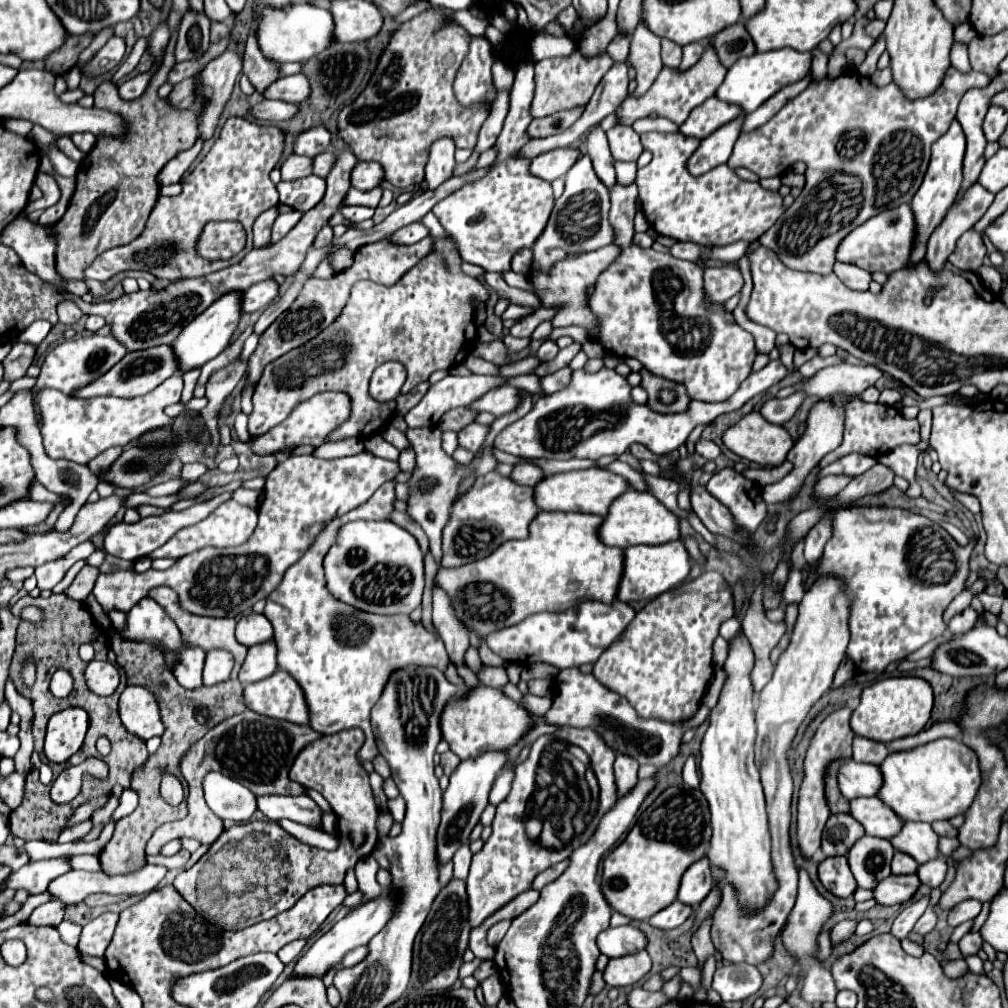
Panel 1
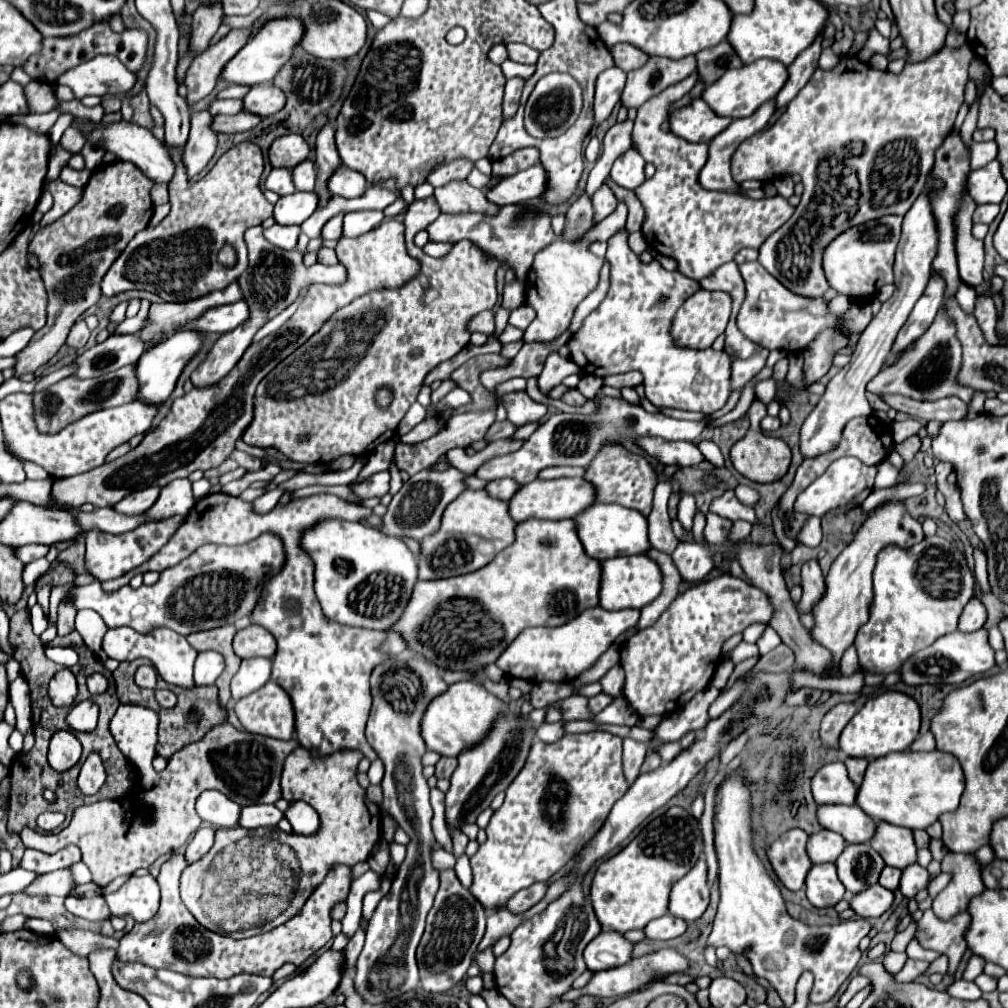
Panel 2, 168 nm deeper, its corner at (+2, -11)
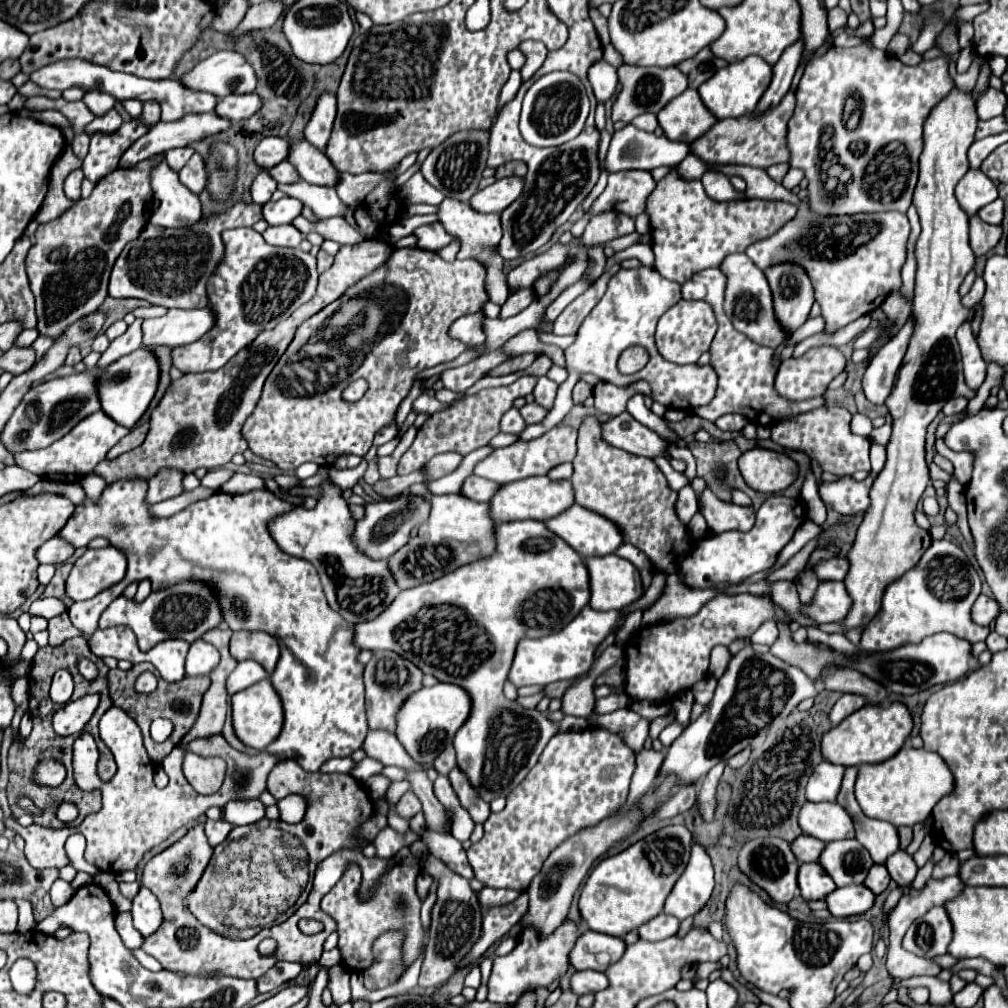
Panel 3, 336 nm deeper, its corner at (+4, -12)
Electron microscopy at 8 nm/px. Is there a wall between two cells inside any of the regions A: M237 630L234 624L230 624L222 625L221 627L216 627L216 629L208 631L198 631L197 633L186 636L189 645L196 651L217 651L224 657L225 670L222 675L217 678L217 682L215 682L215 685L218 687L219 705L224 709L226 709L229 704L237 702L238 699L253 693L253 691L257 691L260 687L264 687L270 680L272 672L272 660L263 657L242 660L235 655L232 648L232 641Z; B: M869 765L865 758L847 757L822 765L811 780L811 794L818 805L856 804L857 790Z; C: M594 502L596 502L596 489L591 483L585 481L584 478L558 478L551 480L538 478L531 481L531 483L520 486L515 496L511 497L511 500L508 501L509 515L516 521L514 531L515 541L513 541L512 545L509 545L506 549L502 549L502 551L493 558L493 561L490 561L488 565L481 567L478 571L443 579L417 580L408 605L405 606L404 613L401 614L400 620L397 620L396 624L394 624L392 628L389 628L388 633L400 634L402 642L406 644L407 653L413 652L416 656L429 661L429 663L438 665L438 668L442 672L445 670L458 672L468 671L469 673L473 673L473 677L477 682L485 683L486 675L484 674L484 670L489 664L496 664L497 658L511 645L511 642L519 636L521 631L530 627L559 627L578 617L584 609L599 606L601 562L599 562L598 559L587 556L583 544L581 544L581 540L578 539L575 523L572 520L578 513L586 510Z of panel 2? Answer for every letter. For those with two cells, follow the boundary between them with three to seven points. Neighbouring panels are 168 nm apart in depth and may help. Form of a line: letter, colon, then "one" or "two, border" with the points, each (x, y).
A: two, border (241, 659), (239, 667), (229, 681), (231, 702)
B: two, border (843, 758), (847, 775), (857, 788)
C: two, border (571, 519), (532, 518), (516, 523)

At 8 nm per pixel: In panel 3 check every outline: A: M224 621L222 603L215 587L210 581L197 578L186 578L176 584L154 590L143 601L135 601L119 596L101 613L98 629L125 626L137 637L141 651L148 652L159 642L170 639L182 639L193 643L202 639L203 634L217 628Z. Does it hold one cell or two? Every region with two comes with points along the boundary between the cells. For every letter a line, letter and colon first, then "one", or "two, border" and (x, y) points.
A: one

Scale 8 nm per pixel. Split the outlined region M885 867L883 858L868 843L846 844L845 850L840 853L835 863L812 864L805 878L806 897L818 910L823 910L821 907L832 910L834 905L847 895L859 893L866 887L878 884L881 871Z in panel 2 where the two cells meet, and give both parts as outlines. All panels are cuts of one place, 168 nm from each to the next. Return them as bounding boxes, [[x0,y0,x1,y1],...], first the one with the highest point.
[[834,843,886,895],[804,863,847,910]]

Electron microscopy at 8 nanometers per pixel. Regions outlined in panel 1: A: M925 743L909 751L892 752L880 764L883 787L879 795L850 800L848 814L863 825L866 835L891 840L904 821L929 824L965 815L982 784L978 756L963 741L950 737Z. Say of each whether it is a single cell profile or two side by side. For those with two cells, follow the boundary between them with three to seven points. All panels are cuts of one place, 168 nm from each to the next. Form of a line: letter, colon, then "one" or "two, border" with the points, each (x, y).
A: two, border (878, 796), (891, 808), (903, 821)

